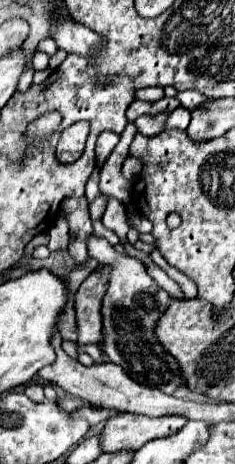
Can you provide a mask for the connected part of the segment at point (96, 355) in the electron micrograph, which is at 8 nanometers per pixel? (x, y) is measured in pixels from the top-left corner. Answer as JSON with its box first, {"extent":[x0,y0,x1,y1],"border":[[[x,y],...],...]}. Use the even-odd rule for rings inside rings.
{"extent":[76,343,107,363],"border":[[[76,343],[77,348],[78,348],[78,352],[82,353],[82,352],[86,352],[89,353],[89,355],[91,355],[91,357],[93,357],[93,361],[95,361],[95,363],[105,363],[105,361],[107,361],[107,357],[105,357],[105,355],[103,355],[103,351],[101,351],[101,349],[99,349],[99,347],[97,347],[97,345],[79,345],[79,343]]]}

